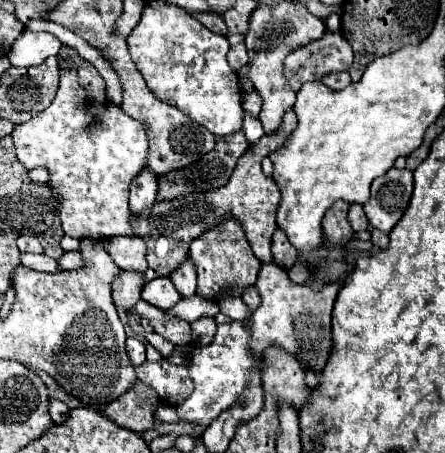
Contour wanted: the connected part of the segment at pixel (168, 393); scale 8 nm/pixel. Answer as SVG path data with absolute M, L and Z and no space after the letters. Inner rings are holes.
M145 361L137 367L137 377L153 387L159 399L167 405L179 407L193 391L193 381L189 377L187 365L171 365L169 361Z

